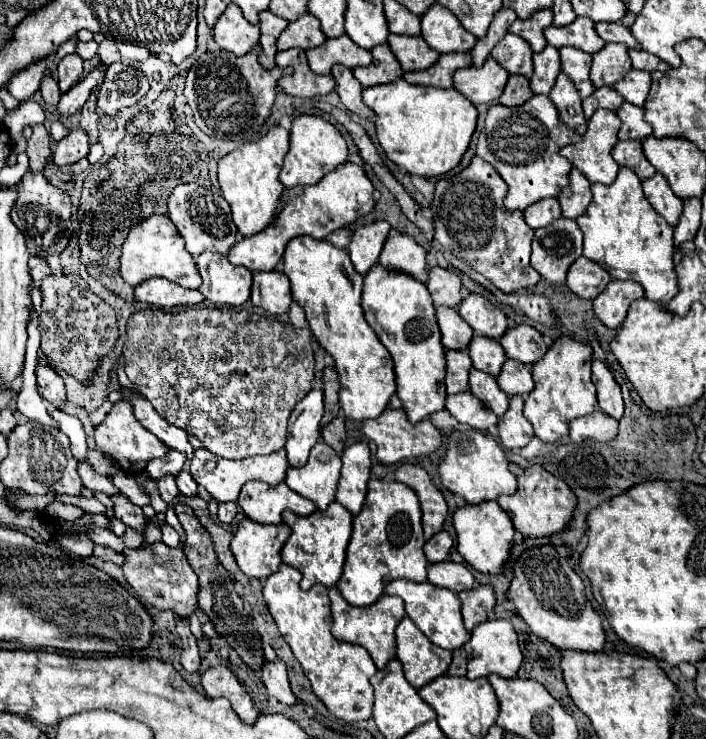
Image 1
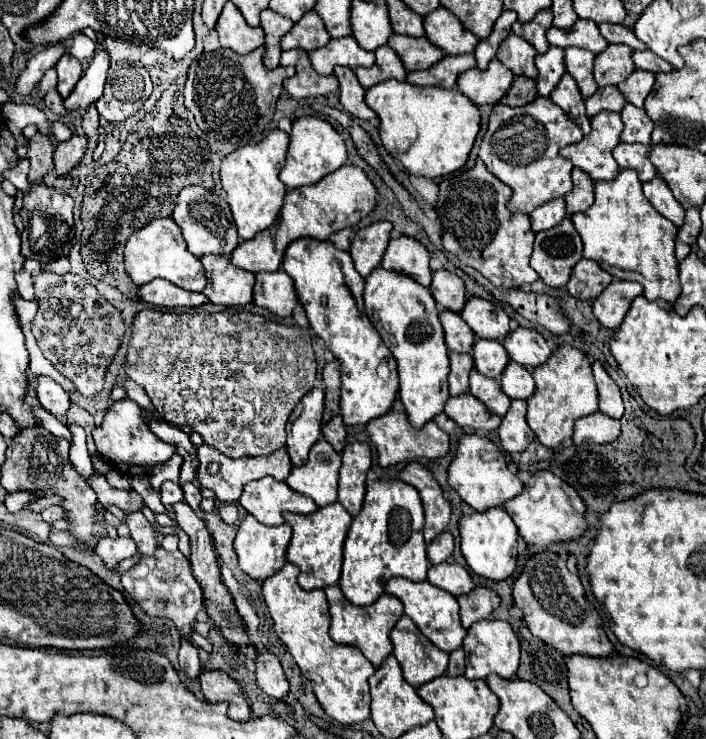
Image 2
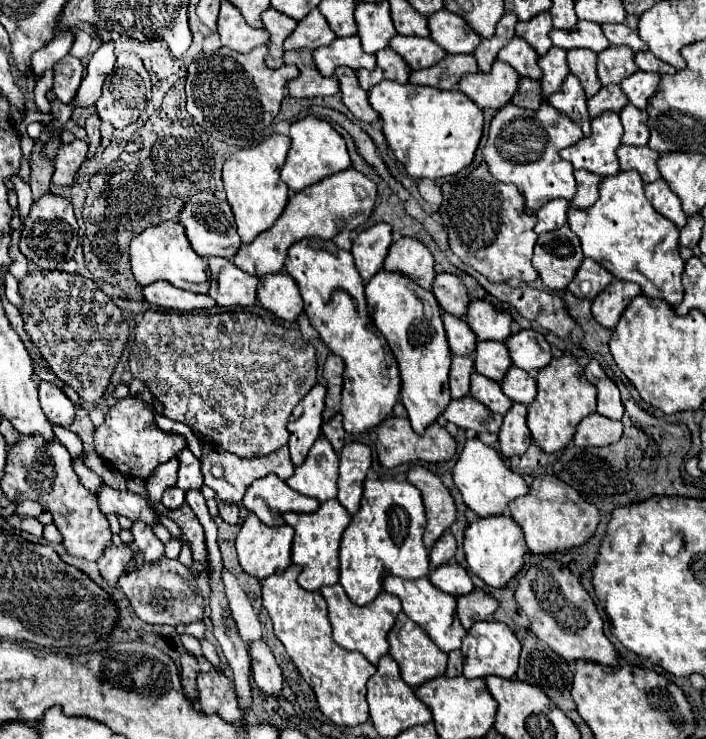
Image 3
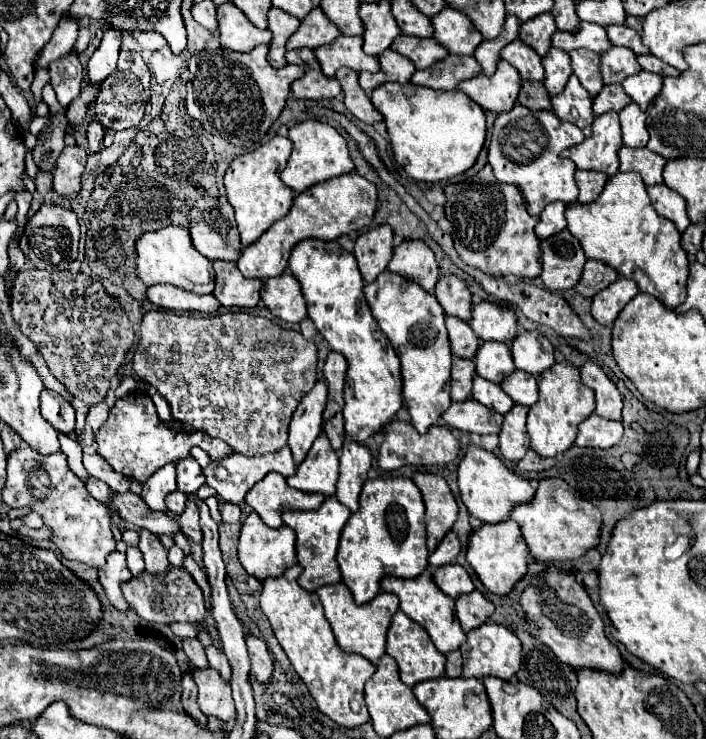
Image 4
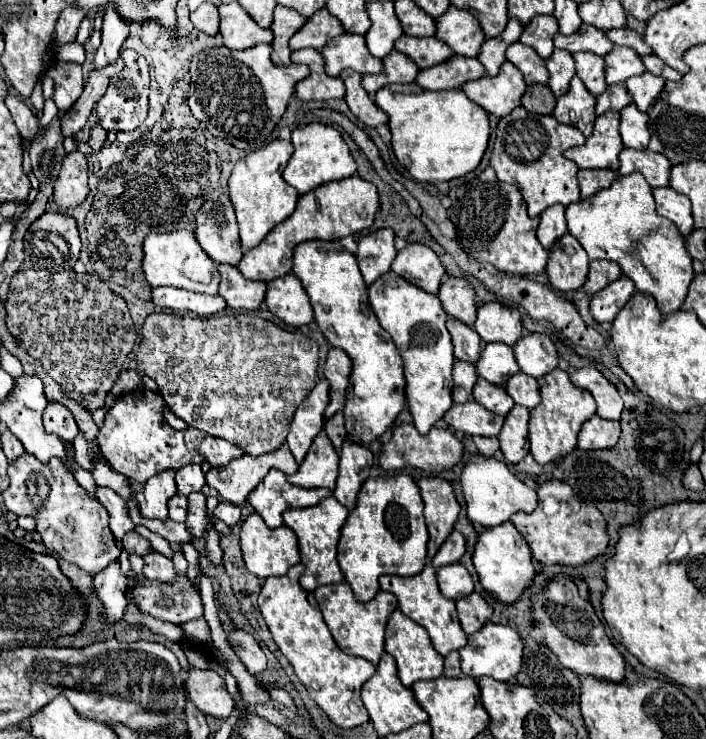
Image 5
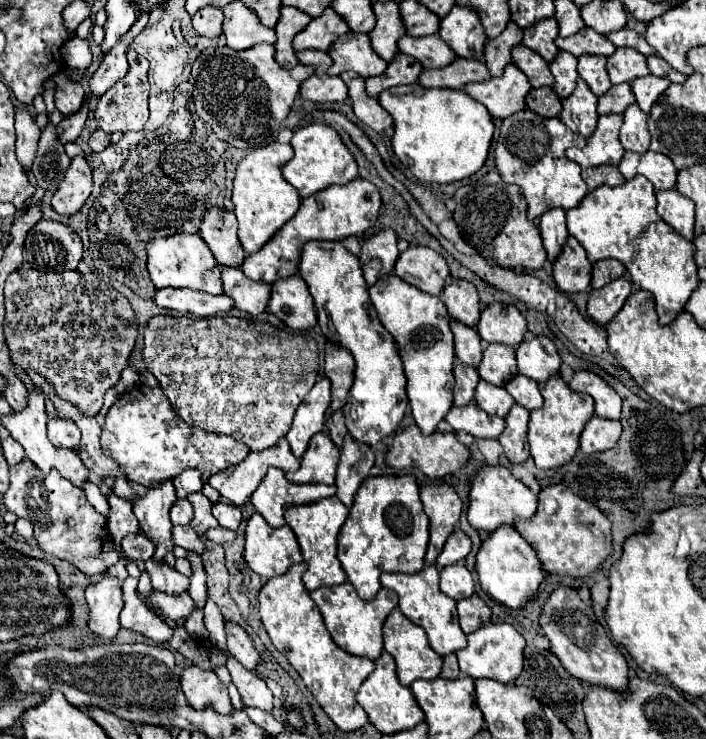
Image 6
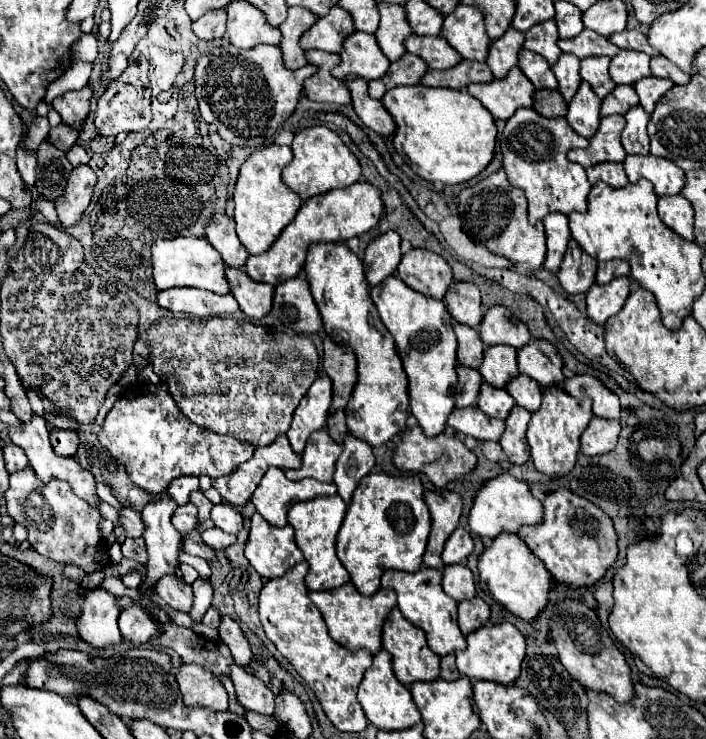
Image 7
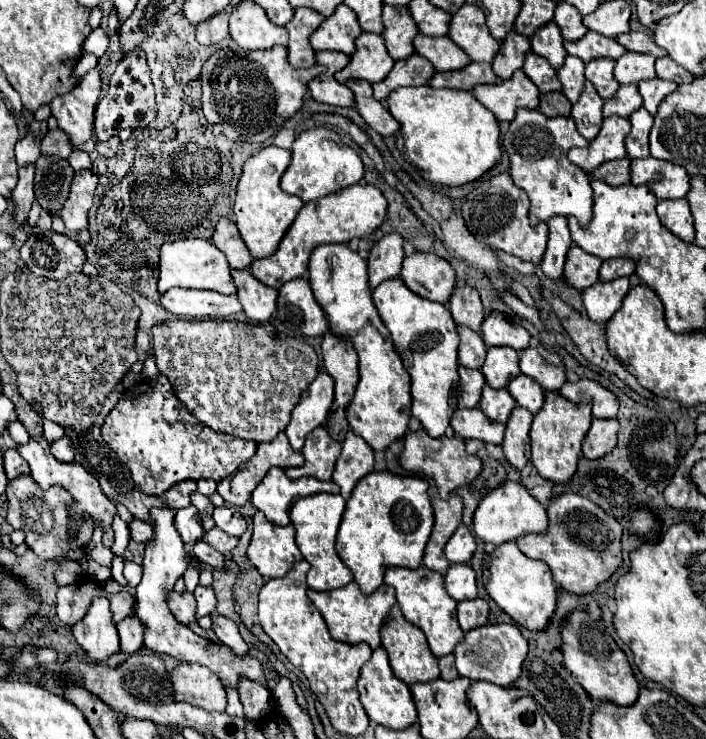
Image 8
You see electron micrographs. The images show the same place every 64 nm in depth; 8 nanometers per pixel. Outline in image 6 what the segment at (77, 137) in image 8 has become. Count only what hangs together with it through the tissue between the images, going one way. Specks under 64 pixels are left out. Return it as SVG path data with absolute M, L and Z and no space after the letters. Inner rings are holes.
M62 70L56 74L56 78L52 78L56 82L56 108L68 116L72 112L78 112L82 102L84 102L84 88L80 86L80 82L74 82L72 78L68 78L68 72Z

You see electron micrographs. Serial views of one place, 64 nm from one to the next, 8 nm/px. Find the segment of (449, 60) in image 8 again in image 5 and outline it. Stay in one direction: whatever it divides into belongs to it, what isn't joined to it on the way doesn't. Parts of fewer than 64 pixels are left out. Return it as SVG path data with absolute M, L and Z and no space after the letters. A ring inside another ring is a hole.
M402 34L394 46L398 52L412 58L418 64L418 68L430 68L440 62L446 62L448 56L452 54L452 50L434 36L432 38L414 38L414 36Z

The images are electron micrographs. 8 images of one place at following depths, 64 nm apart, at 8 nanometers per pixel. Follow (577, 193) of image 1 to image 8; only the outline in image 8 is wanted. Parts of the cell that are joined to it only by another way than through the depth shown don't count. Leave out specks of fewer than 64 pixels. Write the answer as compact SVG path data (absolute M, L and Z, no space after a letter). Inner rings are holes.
M622 158L622 160L612 160L612 162L604 162L600 164L592 174L592 180L604 180L610 186L622 186L626 182L630 182L630 158Z

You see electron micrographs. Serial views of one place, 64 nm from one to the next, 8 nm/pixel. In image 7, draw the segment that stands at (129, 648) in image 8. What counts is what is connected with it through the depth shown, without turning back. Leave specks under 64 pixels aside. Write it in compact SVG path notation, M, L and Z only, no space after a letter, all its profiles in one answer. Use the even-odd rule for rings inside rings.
M134 602L132 606L128 606L122 614L120 614L120 632L122 638L128 640L130 644L138 646L144 644L148 640L152 640L154 636L160 636L162 626L160 622L156 622L144 608L140 602Z

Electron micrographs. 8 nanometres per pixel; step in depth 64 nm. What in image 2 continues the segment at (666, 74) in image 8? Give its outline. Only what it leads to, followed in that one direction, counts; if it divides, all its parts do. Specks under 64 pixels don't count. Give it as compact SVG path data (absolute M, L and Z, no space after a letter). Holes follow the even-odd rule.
M650 50L642 52L632 52L632 60L638 70L648 70L648 72L658 72L658 58Z

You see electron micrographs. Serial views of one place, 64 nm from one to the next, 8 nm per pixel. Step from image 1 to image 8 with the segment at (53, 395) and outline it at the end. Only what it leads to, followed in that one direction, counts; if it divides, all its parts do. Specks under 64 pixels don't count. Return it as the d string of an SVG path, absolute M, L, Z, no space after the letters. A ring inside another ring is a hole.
M62 436L60 440L52 442L52 454L62 460L62 462L72 462L74 460L74 448L72 448L72 440L68 436Z

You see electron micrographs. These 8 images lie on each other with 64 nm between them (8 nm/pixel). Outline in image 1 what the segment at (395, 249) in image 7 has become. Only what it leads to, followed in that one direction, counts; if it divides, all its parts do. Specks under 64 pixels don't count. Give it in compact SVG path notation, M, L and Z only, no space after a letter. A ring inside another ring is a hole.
M380 220L380 222L372 222L372 224L366 224L366 226L360 226L354 230L348 252L350 252L356 272L360 272L364 276L378 262L380 250L384 246L384 240L386 240L390 228L392 226L388 222Z

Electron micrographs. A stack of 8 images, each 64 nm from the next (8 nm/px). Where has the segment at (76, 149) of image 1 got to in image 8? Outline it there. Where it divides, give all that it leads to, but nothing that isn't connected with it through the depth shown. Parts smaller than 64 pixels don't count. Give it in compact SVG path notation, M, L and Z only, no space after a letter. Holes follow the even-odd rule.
M78 170L72 180L70 196L64 204L64 212L60 212L64 226L68 230L84 230L86 214L94 200L94 190L98 186L98 176L92 170Z

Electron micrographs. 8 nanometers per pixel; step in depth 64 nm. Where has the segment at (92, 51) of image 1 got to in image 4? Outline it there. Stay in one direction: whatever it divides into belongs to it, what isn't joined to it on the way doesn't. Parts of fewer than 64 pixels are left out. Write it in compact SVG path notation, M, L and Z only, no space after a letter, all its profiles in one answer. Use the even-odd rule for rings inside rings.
M80 28L78 40L74 44L74 54L82 54L88 48L88 44L90 44L90 32L88 32L88 28Z

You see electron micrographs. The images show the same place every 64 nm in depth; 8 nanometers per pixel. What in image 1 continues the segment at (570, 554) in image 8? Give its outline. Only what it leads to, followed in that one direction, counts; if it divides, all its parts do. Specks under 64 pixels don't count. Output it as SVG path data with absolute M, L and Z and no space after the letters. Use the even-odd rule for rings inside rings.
M542 470L540 482L534 490L518 488L512 496L500 496L498 504L510 516L514 528L520 534L538 538L538 536L550 536L550 534L556 534L556 532L564 530L564 526L572 518L572 510L576 506L576 496L562 480L550 476L546 470Z

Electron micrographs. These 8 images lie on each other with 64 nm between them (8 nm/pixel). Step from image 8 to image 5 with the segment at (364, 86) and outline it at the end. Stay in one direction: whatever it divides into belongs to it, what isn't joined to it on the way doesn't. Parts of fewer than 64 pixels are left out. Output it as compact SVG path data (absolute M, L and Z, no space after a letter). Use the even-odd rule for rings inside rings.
M344 70L340 74L342 82L346 84L346 104L350 106L352 114L364 122L366 126L378 126L378 124L386 124L388 122L388 116L370 100L368 92L360 86L360 80L362 76L358 72L352 72L352 70Z

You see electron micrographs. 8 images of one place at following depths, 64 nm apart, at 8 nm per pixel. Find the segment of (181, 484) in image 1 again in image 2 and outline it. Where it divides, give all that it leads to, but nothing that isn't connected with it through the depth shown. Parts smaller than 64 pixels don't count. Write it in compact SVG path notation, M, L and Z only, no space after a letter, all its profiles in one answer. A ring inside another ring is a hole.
M192 482L192 484L182 484L182 490L184 490L184 500L186 500L194 510L198 510L198 504L200 504L200 500L202 500L200 488Z

